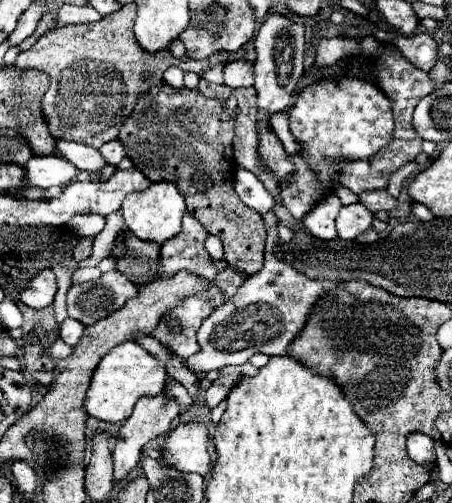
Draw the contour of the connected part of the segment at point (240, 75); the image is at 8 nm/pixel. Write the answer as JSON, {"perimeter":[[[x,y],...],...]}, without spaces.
{"perimeter":[[[231,61],[225,65],[225,85],[237,89],[237,87],[251,87],[253,77],[251,77],[251,63],[249,61]]]}

